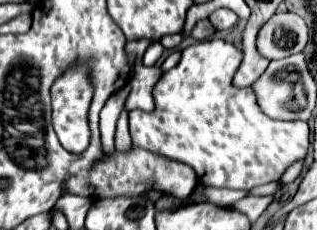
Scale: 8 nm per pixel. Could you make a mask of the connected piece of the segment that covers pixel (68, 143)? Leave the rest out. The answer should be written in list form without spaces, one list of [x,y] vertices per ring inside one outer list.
[[[75,68],[73,72],[65,72],[63,78],[55,80],[51,88],[53,100],[53,128],[59,136],[59,142],[65,150],[73,154],[81,154],[89,144],[89,126],[87,126],[87,108],[93,96],[93,88],[89,84],[89,76],[85,68]]]

